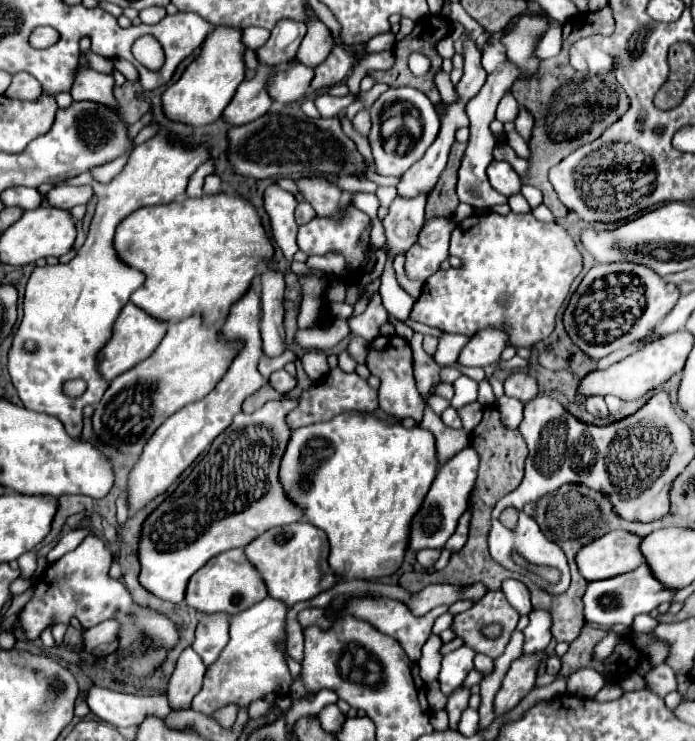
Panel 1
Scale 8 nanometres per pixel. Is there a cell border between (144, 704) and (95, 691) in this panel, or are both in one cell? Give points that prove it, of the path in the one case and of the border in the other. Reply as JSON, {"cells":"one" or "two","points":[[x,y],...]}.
{"cells":"one","points":[[119,710]]}

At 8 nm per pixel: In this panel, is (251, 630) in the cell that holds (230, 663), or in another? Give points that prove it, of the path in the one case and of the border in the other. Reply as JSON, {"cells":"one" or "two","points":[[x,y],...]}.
{"cells":"one","points":[[235,643]]}

